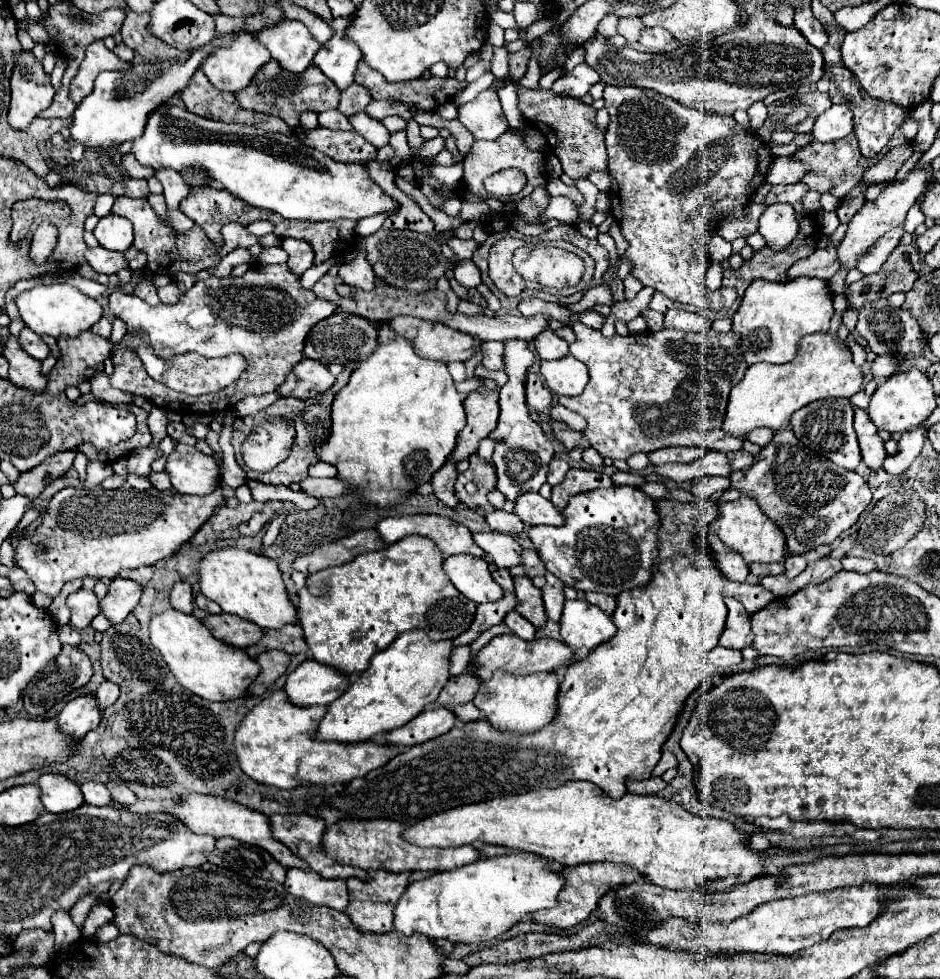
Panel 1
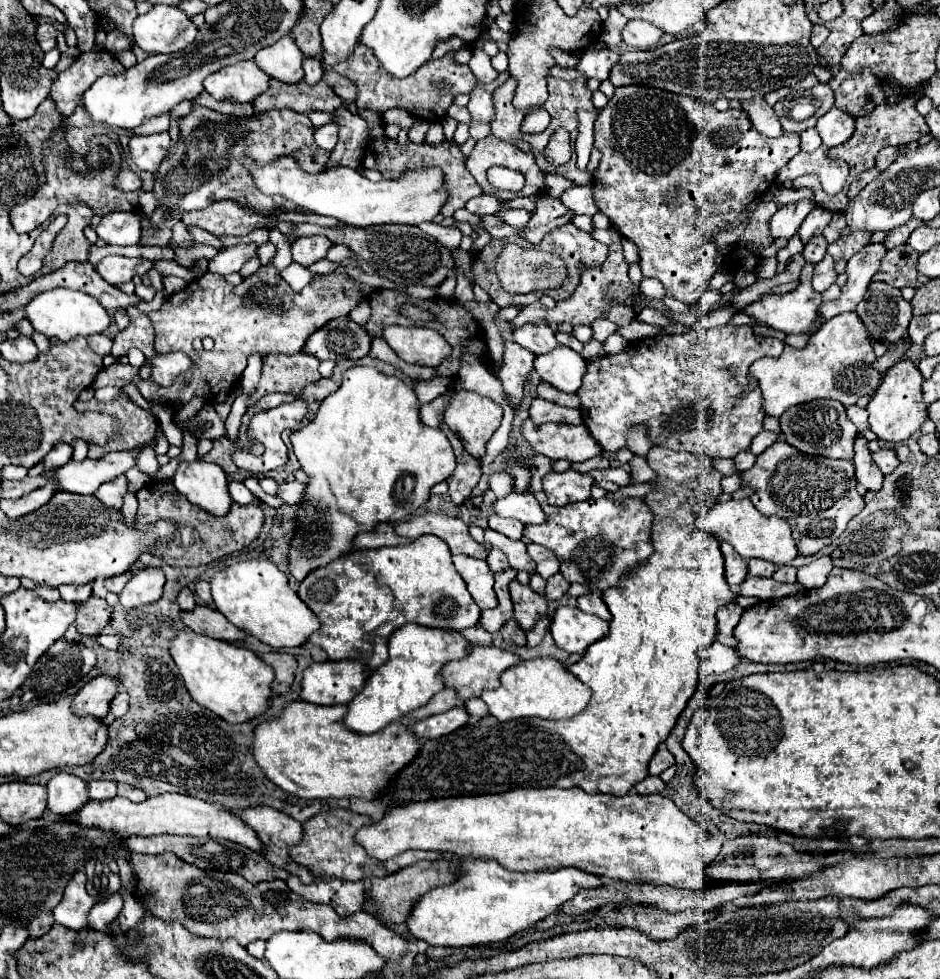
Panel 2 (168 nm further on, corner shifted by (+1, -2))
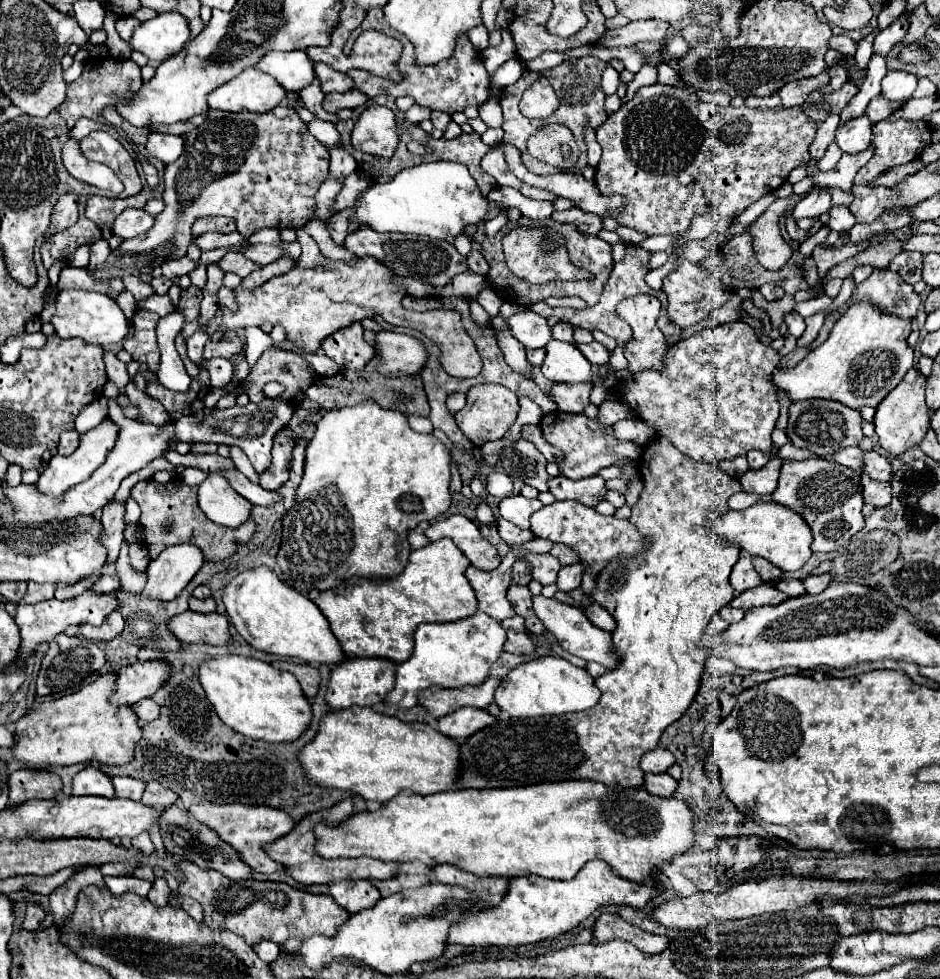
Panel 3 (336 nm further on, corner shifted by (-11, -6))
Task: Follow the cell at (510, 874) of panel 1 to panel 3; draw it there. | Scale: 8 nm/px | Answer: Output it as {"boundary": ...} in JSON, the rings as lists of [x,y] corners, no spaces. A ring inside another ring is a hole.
{"boundary":[[[591,860],[579,874],[567,882],[525,876],[511,878],[503,902],[491,910],[469,914],[459,924],[451,926],[449,942],[463,946],[521,946],[547,938],[557,938],[581,922],[585,922],[595,910],[603,906],[631,906],[641,910],[651,898],[661,894],[655,884],[639,884],[615,876],[601,860]]]}

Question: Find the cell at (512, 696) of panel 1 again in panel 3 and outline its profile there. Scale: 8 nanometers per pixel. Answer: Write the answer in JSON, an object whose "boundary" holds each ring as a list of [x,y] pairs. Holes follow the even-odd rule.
{"boundary":[[[539,656],[535,660],[515,666],[499,684],[495,692],[497,706],[509,716],[533,718],[533,716],[553,716],[593,708],[601,698],[599,688],[587,670],[573,666],[559,656]]]}

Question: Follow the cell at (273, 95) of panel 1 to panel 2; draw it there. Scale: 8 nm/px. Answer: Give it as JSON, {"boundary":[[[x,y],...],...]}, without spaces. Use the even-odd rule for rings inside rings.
{"boundary":[[[271,78],[267,92],[263,92],[251,104],[253,104],[255,112],[289,108],[299,114],[309,114],[313,110],[335,112],[341,106],[341,98],[323,80],[309,86],[303,80],[297,84],[283,84],[279,80]]]}

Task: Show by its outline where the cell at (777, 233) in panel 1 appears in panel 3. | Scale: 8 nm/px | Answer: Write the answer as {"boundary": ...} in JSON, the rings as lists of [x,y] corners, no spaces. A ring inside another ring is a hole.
{"boundary":[[[813,186],[813,190],[795,206],[793,216],[795,220],[799,218],[819,218],[821,214],[829,212],[831,208],[831,196],[827,192],[827,188],[823,186]]]}

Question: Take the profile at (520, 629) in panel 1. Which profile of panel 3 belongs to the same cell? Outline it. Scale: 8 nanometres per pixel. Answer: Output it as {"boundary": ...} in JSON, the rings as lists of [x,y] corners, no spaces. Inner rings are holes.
{"boundary":[[[507,632],[507,642],[505,642],[503,650],[511,652],[511,654],[533,654],[535,642],[521,632]]]}

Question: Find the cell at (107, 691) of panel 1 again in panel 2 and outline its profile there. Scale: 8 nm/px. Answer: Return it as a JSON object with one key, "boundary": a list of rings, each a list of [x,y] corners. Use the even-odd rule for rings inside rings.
{"boundary":[[[119,690],[119,692],[115,694],[115,698],[111,700],[109,718],[121,718],[121,716],[127,712],[127,708],[129,708],[129,696],[127,696],[127,692]]]}

